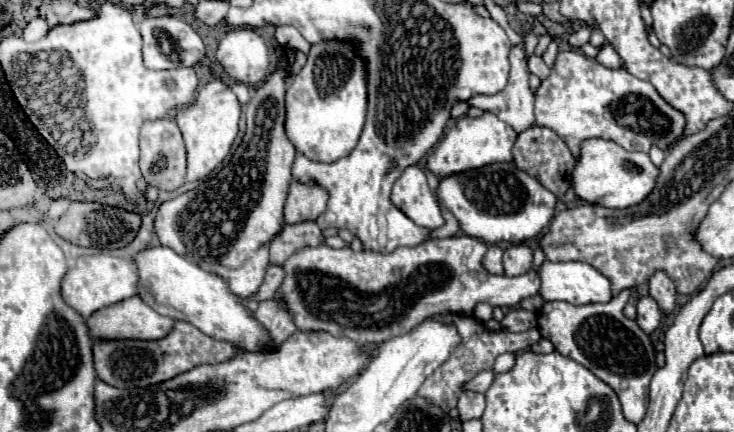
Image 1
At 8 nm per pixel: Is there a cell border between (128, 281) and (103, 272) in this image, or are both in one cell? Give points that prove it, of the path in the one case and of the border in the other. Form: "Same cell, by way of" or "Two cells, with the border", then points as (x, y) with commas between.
Same cell, by way of (116, 275)

